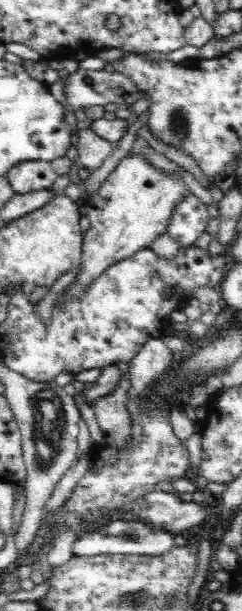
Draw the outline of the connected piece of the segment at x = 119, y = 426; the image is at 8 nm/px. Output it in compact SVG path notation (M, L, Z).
M120 377L119 386L106 397L96 400L92 406L101 432L112 442L112 446L121 446L129 440L129 415L125 409L125 394L129 388L129 377Z

